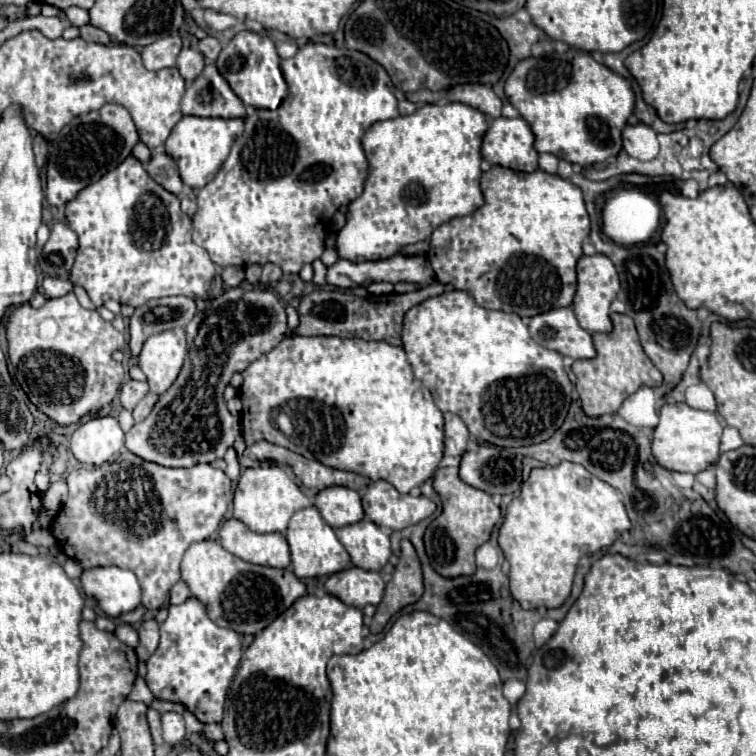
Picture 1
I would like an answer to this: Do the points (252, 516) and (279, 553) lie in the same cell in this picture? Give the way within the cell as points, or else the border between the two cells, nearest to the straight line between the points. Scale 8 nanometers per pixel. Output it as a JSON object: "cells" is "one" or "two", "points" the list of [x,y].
{"cells":"two","points":[[231,515],[246,524],[252,532],[257,532],[258,534],[279,532],[284,534]]}

